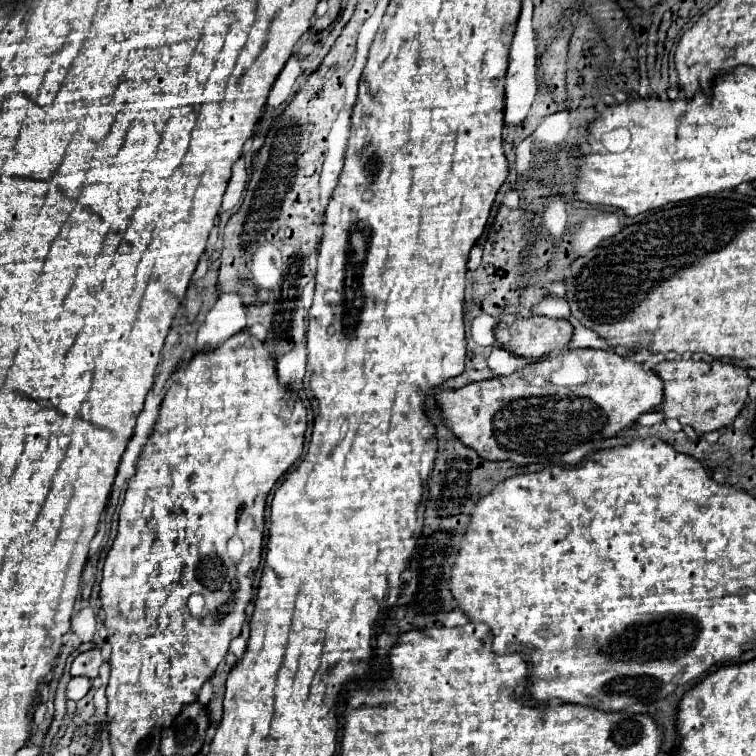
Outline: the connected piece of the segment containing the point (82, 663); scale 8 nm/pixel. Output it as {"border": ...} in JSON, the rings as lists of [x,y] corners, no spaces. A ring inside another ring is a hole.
{"border":[[[92,648],[88,652],[82,652],[76,656],[76,660],[72,662],[70,674],[72,676],[88,676],[88,678],[96,678],[98,670],[102,666],[102,654],[98,648]]]}

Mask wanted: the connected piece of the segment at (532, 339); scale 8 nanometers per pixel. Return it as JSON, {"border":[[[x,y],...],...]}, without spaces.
{"border":[[[518,316],[510,326],[496,328],[496,344],[512,350],[516,356],[540,360],[552,352],[560,352],[572,338],[572,324],[568,320],[554,320],[546,316]]]}

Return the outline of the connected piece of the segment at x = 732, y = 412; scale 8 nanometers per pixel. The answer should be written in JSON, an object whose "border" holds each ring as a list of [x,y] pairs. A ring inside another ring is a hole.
{"border":[[[664,360],[652,368],[664,382],[664,400],[654,412],[662,412],[664,418],[676,418],[682,426],[692,426],[696,434],[710,430],[722,430],[738,416],[748,398],[748,386],[752,378],[744,368],[730,362],[692,362],[692,360]]]}

